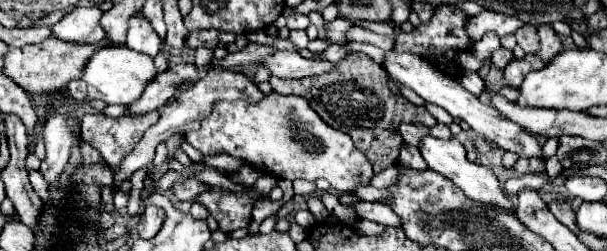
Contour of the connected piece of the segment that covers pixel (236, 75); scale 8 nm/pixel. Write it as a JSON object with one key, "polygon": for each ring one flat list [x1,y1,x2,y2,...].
{"polygon":[[209,66,209,74,205,74,205,78,201,78,201,82,197,82,191,90,183,92,175,102,167,104,163,110,161,110,161,118,155,126,151,126,141,142,135,146,135,150,125,158,125,162,121,164,121,170,115,174,115,186,119,186,121,180,129,180,129,176,145,166,147,162,153,160,155,156,155,148,165,142,167,138,171,138,173,134,185,134,189,130,197,130,199,128,199,122,201,118,205,118,211,110,211,104,217,102,217,100,251,100,251,102,257,102,263,98,263,92,257,90,257,86,243,74,243,72,235,72,235,70,227,70,227,68,219,68,219,66]]}

